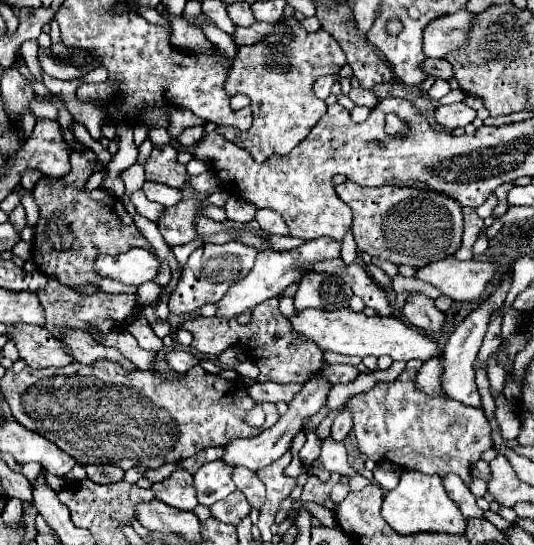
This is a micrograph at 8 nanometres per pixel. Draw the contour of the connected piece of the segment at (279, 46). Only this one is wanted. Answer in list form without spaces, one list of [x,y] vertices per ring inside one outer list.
[[[295,19],[285,23],[293,27],[293,37],[269,37],[269,41],[263,41],[257,49],[255,45],[239,47],[225,79],[225,91],[229,91],[229,95],[245,93],[251,99],[253,125],[247,133],[233,127],[217,127],[217,133],[249,151],[257,163],[263,163],[273,155],[289,153],[301,139],[307,137],[327,111],[325,101],[313,95],[313,83],[321,75],[339,73],[339,69],[347,63],[339,43],[323,29],[307,33]]]

